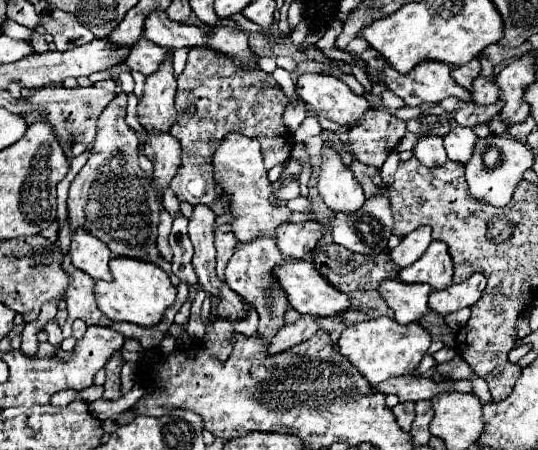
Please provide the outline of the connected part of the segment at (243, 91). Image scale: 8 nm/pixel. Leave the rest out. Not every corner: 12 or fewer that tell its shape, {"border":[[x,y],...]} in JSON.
{"border":[[189,49],[169,133],[181,143],[179,201],[229,207],[213,151],[229,131],[261,143],[265,167],[291,157],[285,93],[269,73]]}

